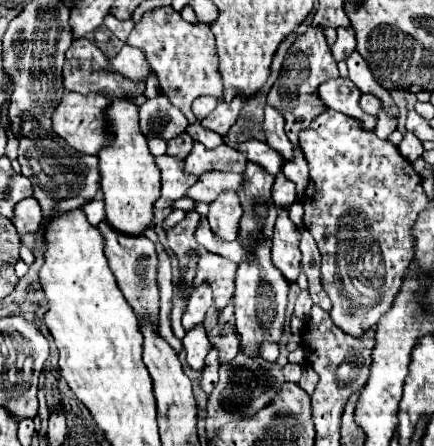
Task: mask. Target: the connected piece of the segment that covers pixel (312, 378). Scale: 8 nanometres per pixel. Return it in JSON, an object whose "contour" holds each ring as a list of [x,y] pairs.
{"contour":[[[306,361],[302,362],[301,365],[303,368],[303,374],[298,382],[298,386],[300,386],[300,388],[306,393],[312,394],[318,383],[319,377]]]}

